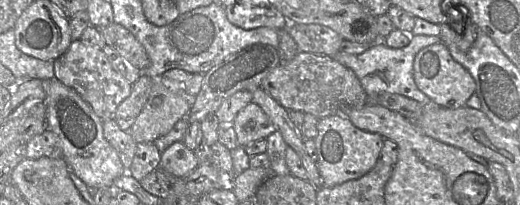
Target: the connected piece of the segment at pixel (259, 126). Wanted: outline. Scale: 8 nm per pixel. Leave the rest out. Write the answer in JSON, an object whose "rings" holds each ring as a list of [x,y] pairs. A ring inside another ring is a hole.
{"rings":[[[250,102],[236,116],[231,125],[237,136],[239,146],[266,139],[276,130],[265,112],[255,103]]]}

